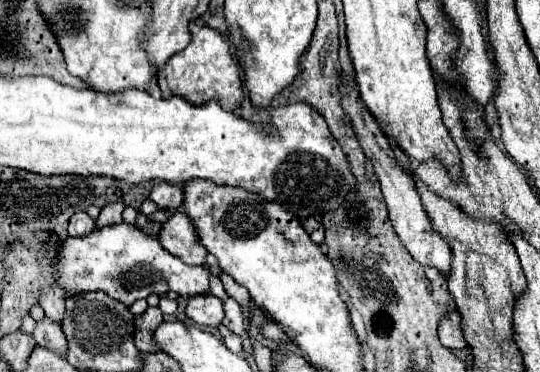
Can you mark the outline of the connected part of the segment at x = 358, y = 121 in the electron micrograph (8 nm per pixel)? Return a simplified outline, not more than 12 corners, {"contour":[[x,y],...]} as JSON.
{"contour":[[341,76],[341,106],[379,178],[395,232],[423,266],[451,270],[413,176]]}

